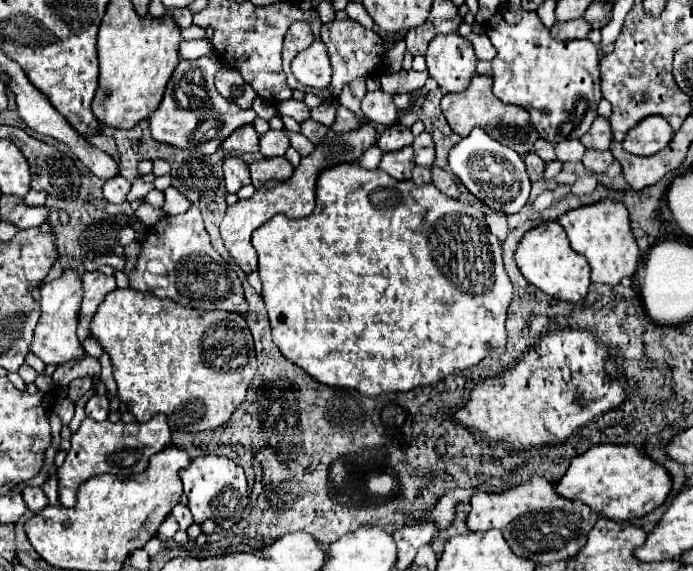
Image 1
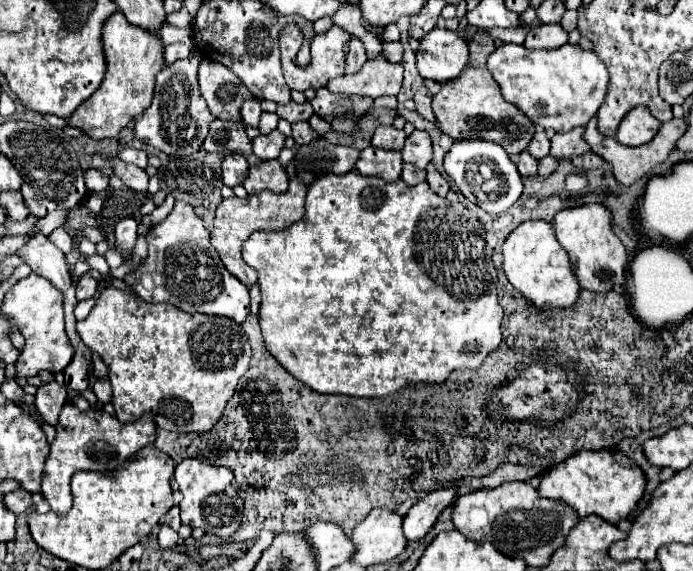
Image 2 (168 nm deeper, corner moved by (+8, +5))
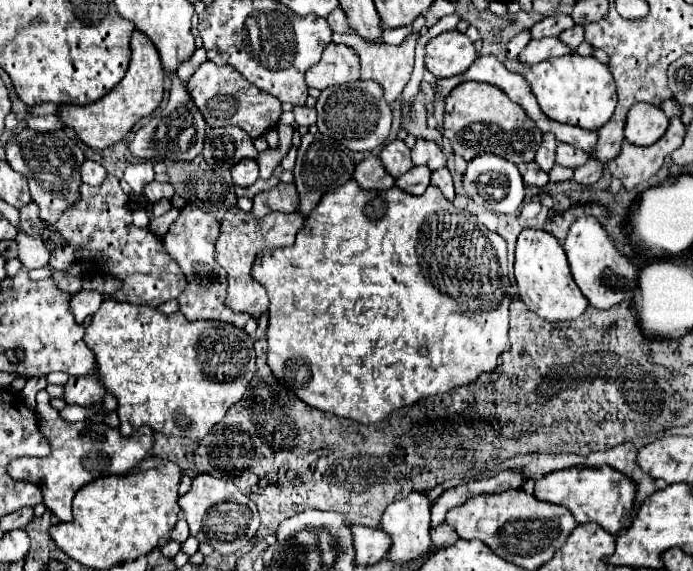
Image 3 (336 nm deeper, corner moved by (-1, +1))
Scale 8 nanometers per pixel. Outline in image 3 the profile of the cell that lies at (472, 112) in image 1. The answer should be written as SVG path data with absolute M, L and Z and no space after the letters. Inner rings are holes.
M465 81L447 95L443 135L465 161L471 161L479 153L495 153L517 165L533 161L543 137L541 129L527 117L519 103L511 101L501 89L495 89L495 85L475 81Z

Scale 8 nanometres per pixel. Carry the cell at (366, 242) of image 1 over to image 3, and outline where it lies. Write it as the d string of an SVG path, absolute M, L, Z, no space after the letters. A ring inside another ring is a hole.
M353 179L335 189L333 193L327 193L323 201L309 213L305 227L299 231L297 241L291 247L281 249L267 249L259 257L259 267L251 271L251 275L265 285L269 295L269 329L267 329L267 341L269 341L269 367L275 373L275 377L291 389L299 399L303 399L307 405L333 413L337 417L347 417L359 423L377 423L385 419L393 409L413 405L415 401L445 393L453 387L467 385L475 381L481 373L489 373L497 367L497 357L509 349L509 277L507 277L507 245L505 241L489 231L485 225L477 221L477 217L469 211L455 209L453 203L449 203L439 189L433 185L427 187L427 191L419 197L403 193L399 187L391 187L387 191L365 191L361 189ZM427 347L427 355L421 355L419 349ZM301 365L309 365L309 379L307 383L301 381Z

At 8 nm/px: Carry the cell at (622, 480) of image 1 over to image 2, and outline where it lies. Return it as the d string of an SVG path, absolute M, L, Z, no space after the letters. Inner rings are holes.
M600 449L600 451L582 451L566 461L554 465L546 473L542 473L542 481L538 485L538 493L548 499L566 501L578 517L586 517L590 513L600 515L612 525L618 525L620 519L626 519L628 513L636 507L646 487L646 477L642 469L620 451Z

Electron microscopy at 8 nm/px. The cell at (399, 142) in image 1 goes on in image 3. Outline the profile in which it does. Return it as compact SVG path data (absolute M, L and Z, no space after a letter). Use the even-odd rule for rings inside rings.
M395 139L391 143L387 143L383 147L383 151L379 153L385 169L393 175L393 177L401 177L403 173L407 173L413 163L411 163L411 157L409 157L409 147L405 145L405 141L401 139Z

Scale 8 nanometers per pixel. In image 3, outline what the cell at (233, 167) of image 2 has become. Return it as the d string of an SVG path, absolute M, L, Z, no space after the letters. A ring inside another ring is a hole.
M243 159L233 169L233 183L239 187L251 187L259 179L259 167L255 159Z

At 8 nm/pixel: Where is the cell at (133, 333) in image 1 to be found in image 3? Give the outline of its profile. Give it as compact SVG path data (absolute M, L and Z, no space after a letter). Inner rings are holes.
M105 299L93 315L93 321L85 327L85 343L95 353L105 389L119 401L119 431L123 435L131 435L131 431L141 425L149 425L157 433L203 439L219 421L223 421L229 407L241 401L255 375L253 341L243 329L233 329L219 321L187 321L181 313L165 315L147 305Z

